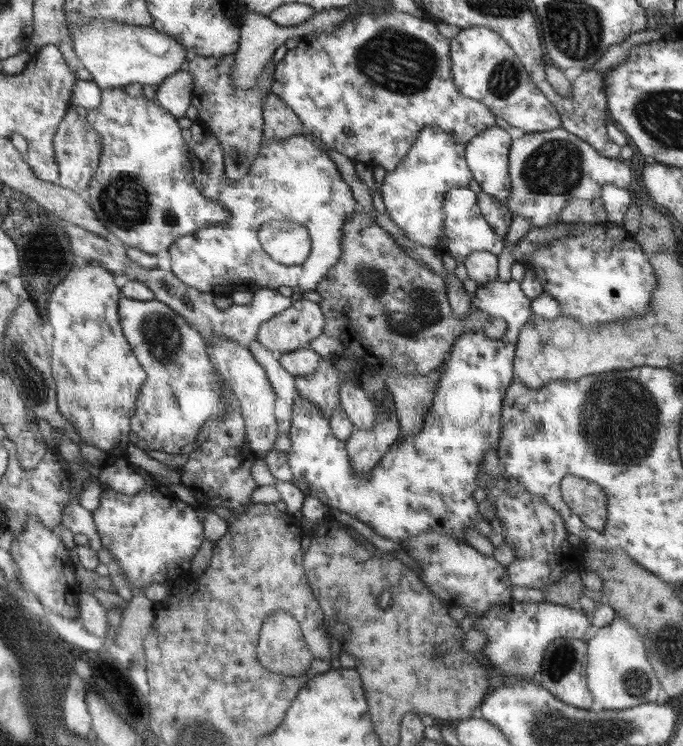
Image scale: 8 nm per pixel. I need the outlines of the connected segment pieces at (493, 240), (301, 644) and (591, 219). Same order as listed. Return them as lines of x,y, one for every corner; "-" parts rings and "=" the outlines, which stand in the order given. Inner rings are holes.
470,187
453,188
445,193
445,252
458,253
458,256
468,256
474,252
491,252
498,258
505,247
505,237
498,236
494,229
486,222
478,208
477,194
=
277,611
267,616
260,628
257,645
256,657
262,667
270,672
291,677
299,677
309,673
314,660
313,654
304,640
301,625
292,614
=
570,200
562,214
558,215
559,222
566,223
586,223
589,225
606,222
608,214
604,208
602,200

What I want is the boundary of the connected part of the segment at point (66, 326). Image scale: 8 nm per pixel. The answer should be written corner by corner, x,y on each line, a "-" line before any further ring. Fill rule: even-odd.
100,261
78,262
52,290
46,309
54,331
51,348
60,411
77,428
80,438
86,444
97,446
107,454
114,449
126,450
139,392
142,383
148,378
137,355
129,342
126,342
124,330
120,330
118,311
121,288
114,284
112,273

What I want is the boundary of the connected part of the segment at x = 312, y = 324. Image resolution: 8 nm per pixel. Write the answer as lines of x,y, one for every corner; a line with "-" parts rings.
308,299
292,301
282,312
264,321
255,340
276,354
309,347
324,332
326,316
317,302

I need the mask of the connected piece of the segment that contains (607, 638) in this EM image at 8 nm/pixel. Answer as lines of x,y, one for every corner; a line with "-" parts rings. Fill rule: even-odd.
616,615
607,626
594,629
588,640
588,686
598,710
624,710
652,704
658,698
660,684
648,649
640,632

